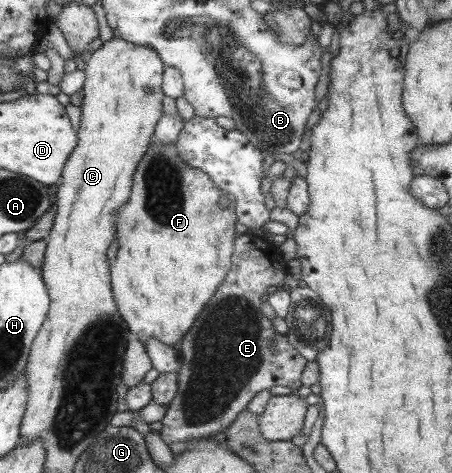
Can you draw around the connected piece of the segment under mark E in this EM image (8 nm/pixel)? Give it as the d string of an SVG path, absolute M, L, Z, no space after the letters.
M240 233L235 236L230 271L216 291L216 297L207 302L191 329L188 329L177 344L181 359L181 366L176 374L177 391L172 401L166 405L161 419L162 429L159 431L159 437L167 446L224 432L258 392L268 390L274 385L284 385L295 391L302 384L302 373L307 365L307 358L302 357L297 349L290 346L288 340L280 338L279 333L272 328L271 320L264 317L261 309L261 305L268 302L271 291L282 285L288 286L292 269L288 268L286 260L276 263L269 246L253 233Z

